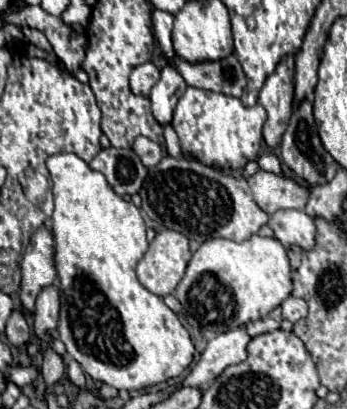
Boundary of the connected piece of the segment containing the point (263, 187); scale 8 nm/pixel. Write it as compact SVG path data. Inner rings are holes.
M259 169L251 179L255 203L269 215L279 209L305 209L309 201L309 187L287 175L277 175Z

